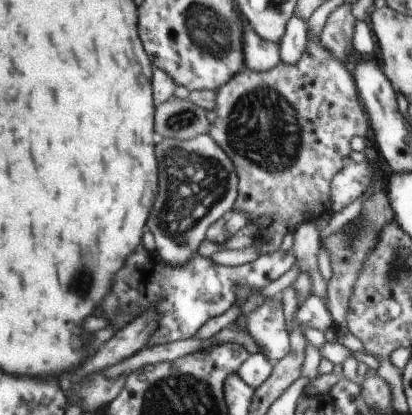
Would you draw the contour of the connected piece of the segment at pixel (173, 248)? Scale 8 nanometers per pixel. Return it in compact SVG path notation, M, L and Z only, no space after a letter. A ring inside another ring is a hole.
M208 133L188 140L163 138L161 143L155 145L155 155L159 155L159 199L155 199L155 215L151 215L147 229L154 237L161 264L172 268L185 266L190 257L197 253L209 225L221 217L227 217L232 210L237 197L238 179L233 162Z

